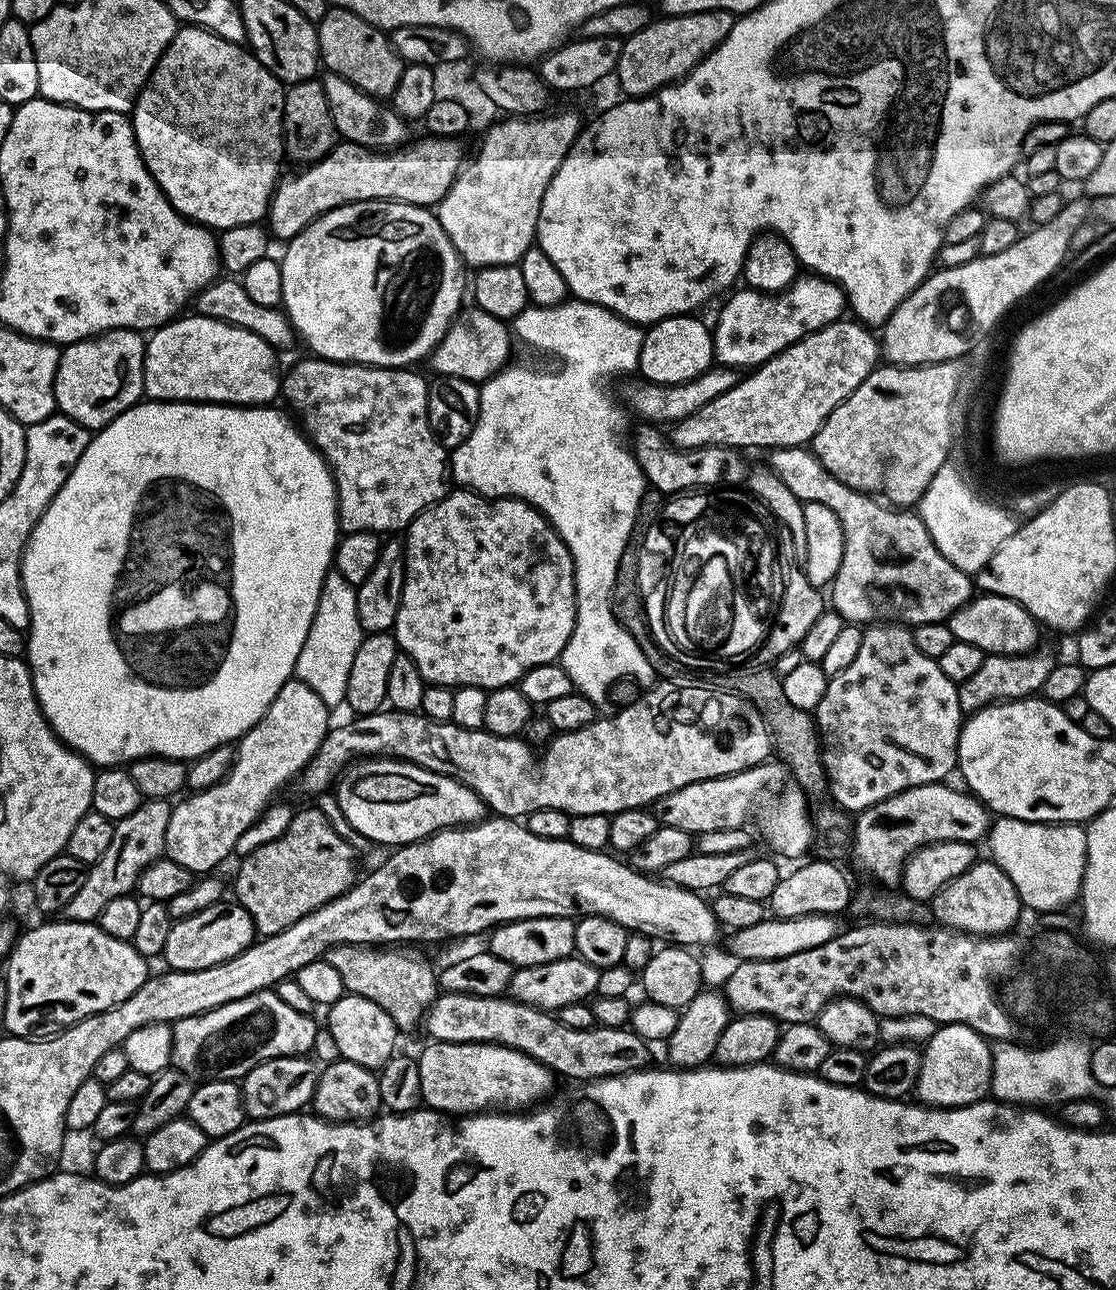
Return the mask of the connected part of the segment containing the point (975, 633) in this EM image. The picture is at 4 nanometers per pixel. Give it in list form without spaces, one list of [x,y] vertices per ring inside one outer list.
[[[976,594],[967,600],[961,608],[954,610],[946,623],[950,626],[950,634],[956,640],[970,642],[970,646],[978,646],[989,656],[1026,656],[1037,651],[1040,640],[1041,625],[1018,602],[1005,596]]]

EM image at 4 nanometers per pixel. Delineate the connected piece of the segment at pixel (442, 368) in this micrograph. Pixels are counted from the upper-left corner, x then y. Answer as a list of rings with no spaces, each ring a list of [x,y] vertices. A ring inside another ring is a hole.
[[[475,306],[468,307],[456,315],[442,342],[438,342],[438,346],[432,350],[430,363],[436,376],[453,376],[483,382],[495,376],[509,363],[508,355],[512,352],[514,336],[509,325],[494,318],[494,314],[486,314],[486,310]]]

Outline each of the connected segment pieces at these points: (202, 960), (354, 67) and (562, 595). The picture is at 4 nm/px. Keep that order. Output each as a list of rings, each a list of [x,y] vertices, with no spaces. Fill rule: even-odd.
[[[221,902],[190,918],[175,921],[170,935],[166,937],[166,950],[162,960],[174,972],[206,970],[242,954],[242,950],[249,948],[257,936],[254,922],[241,904]]]
[[[329,7],[328,13],[316,25],[320,59],[329,72],[346,78],[358,90],[375,96],[377,100],[387,101],[402,78],[404,60],[392,45],[389,33],[382,28],[375,28],[366,18],[354,14],[348,8]]]
[[[452,490],[437,504],[432,504],[413,518],[403,537],[404,546],[404,585],[398,606],[398,618],[394,635],[399,651],[414,658],[414,666],[428,684],[441,684],[453,690],[466,686],[478,686],[485,690],[506,688],[515,685],[534,666],[559,661],[562,650],[574,630],[576,621],[576,579],[574,562],[566,542],[556,532],[556,528],[545,516],[526,503],[515,498],[489,498],[471,490]]]

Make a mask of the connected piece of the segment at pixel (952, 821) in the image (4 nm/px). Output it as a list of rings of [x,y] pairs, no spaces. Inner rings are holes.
[[[941,782],[907,788],[855,817],[850,828],[852,856],[862,871],[869,872],[880,883],[877,885],[899,885],[908,857],[928,844],[947,840],[976,844],[989,835],[989,809],[967,791],[959,792],[950,785]]]

